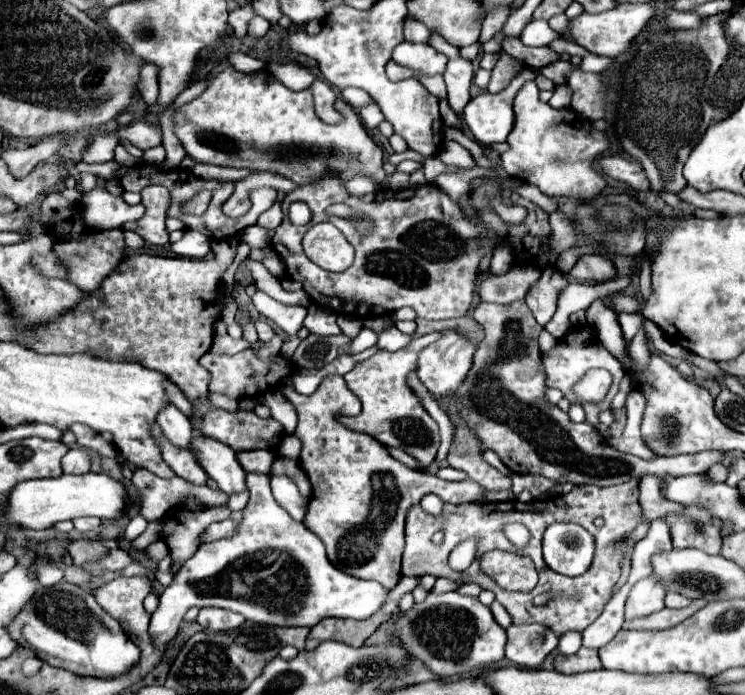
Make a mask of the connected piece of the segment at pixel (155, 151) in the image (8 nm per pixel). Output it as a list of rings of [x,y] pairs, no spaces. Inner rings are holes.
[[[162,146],[150,148],[150,150],[144,152],[144,162],[148,162],[148,164],[162,164],[164,158],[166,158],[166,154],[164,154],[164,148]]]

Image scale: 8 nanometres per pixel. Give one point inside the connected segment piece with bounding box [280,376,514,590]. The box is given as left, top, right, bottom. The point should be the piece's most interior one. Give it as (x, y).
(361, 494)

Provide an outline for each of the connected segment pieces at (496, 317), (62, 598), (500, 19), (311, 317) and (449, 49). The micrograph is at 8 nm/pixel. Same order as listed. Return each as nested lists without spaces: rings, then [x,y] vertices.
[[[524,300],[508,306],[482,302],[474,308],[474,320],[484,326],[486,338],[478,344],[474,364],[466,380],[456,390],[456,396],[450,396],[448,400],[450,404],[456,404],[460,418],[478,436],[478,440],[486,448],[494,450],[514,474],[540,474],[556,482],[590,484],[590,456],[602,456],[616,468],[610,478],[616,474],[616,484],[622,484],[644,474],[702,474],[708,472],[710,466],[722,464],[724,452],[702,452],[656,460],[642,460],[638,456],[618,452],[608,446],[606,438],[594,426],[586,422],[574,424],[564,410],[544,400],[546,372],[542,352],[538,348],[542,326],[534,320]]]
[[[64,580],[46,590],[38,588],[34,598],[10,624],[10,634],[20,646],[34,650],[44,662],[80,676],[122,676],[140,660],[140,648],[126,636],[118,620],[98,606],[94,594]]]
[[[499,5],[492,12],[490,12],[487,18],[482,23],[481,34],[479,38],[480,43],[485,43],[495,35],[495,32],[499,32],[507,21],[510,14],[511,6]]]
[[[310,304],[308,306],[304,326],[312,334],[320,334],[320,336],[336,336],[336,334],[342,334],[340,326],[336,324],[336,314],[332,310],[324,310],[324,308],[316,304]]]
[[[438,32],[430,34],[430,44],[448,56],[448,66],[444,72],[444,80],[448,86],[448,102],[450,102],[450,108],[454,110],[454,114],[460,118],[464,106],[470,102],[468,90],[470,90],[472,76],[474,76],[472,62],[462,58],[460,50],[456,46],[452,46],[450,42],[446,42]]]

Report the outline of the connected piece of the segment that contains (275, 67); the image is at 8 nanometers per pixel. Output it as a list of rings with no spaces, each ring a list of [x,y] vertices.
[[[268,64],[268,70],[272,76],[276,76],[276,80],[280,80],[286,88],[290,90],[306,90],[310,88],[310,82],[316,78],[316,74],[310,68],[304,68],[300,64]]]

